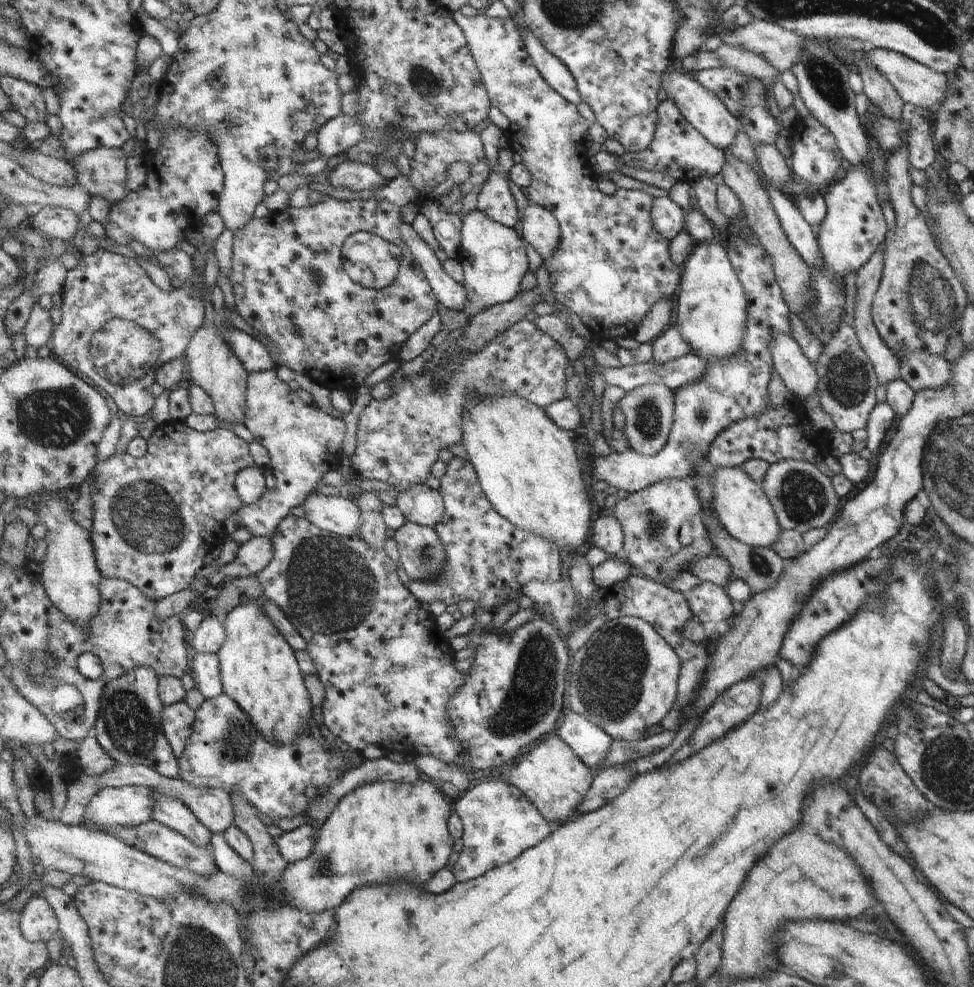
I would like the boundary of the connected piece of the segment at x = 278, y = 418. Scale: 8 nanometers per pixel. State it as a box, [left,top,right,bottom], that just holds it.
[236,370,348,539]

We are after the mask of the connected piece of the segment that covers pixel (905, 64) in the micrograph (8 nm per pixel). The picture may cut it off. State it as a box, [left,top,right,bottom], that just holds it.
[868,49,948,114]

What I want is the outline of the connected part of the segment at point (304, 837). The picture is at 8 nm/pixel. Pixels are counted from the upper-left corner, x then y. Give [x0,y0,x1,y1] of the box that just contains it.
[275,825,318,863]

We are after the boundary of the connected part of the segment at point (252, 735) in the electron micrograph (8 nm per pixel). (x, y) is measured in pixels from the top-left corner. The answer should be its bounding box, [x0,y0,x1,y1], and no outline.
[178,692,365,821]

